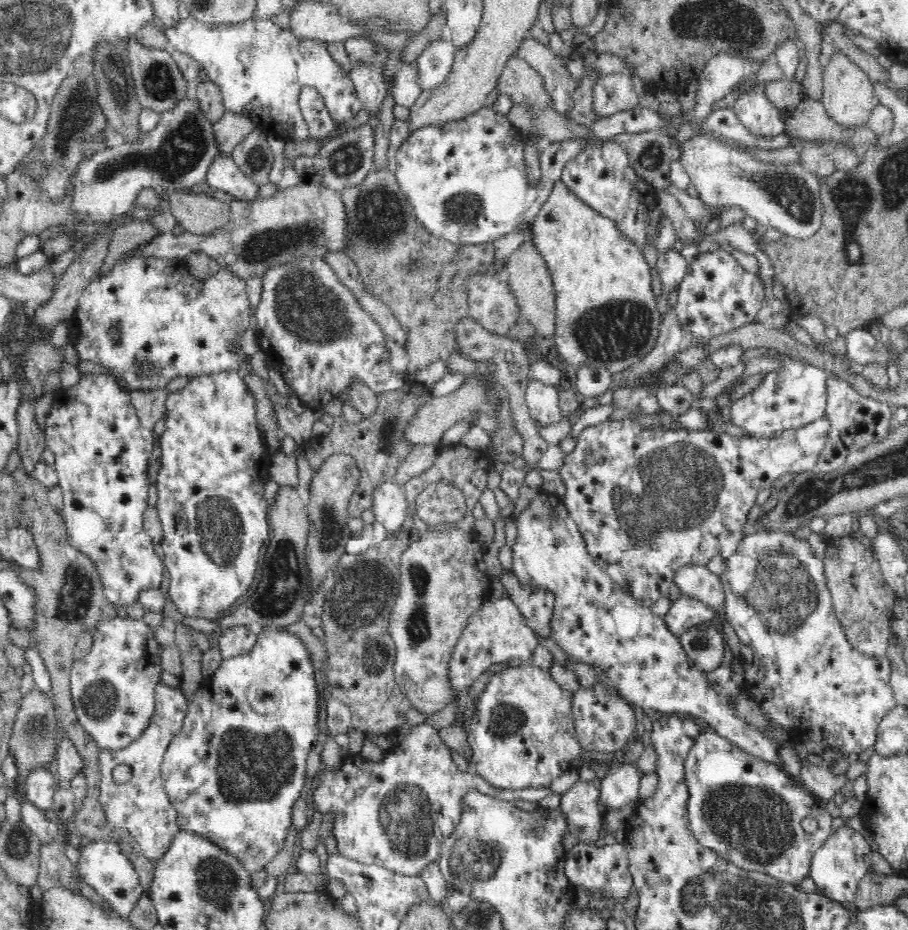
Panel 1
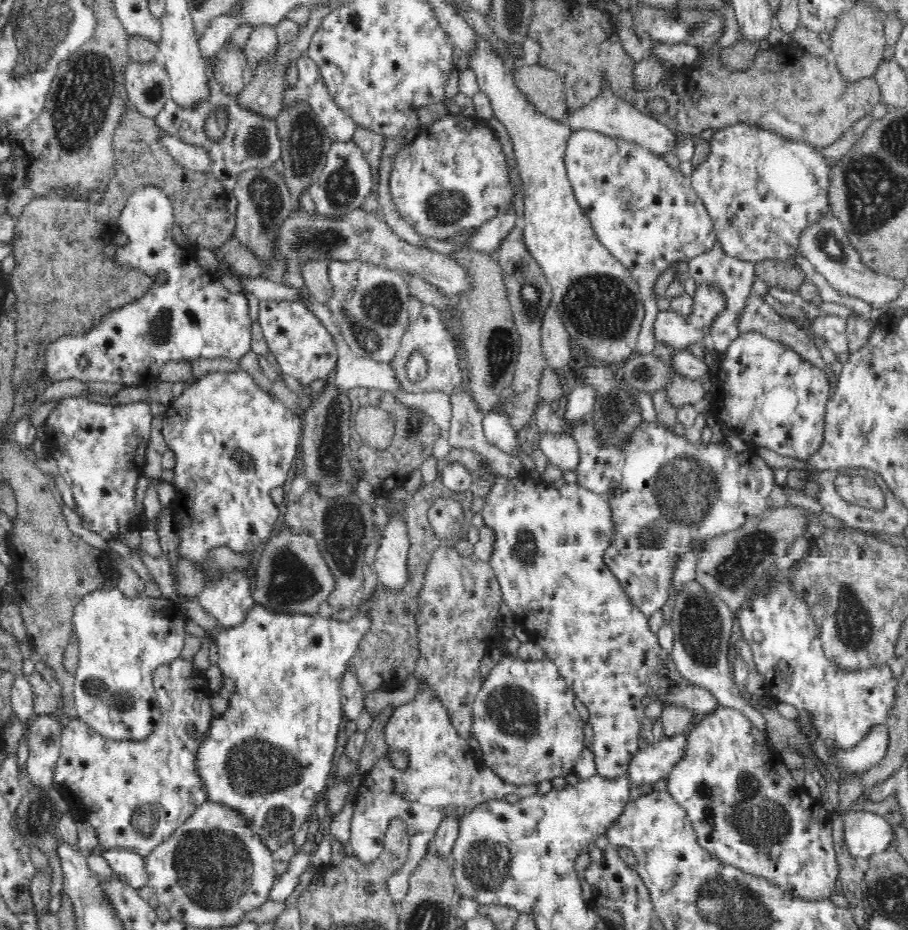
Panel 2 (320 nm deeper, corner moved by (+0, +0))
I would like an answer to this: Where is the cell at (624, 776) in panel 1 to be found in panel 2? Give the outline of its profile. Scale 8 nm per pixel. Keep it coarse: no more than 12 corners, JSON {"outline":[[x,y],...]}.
{"outline":[[685,733],[638,749],[632,786],[665,780],[683,753]]}

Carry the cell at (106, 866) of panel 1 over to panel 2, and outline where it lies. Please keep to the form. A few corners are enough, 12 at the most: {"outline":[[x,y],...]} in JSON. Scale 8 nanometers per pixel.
{"outline":[[101,850],[115,878],[137,890],[148,884],[143,856]]}

